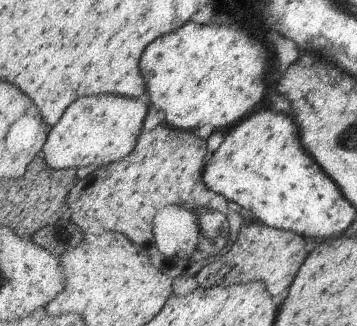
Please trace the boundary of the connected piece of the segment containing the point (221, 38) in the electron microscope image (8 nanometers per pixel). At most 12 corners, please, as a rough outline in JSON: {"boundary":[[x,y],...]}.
{"boundary":[[190,22],[142,70],[174,129],[217,132],[264,100],[268,50]]}

